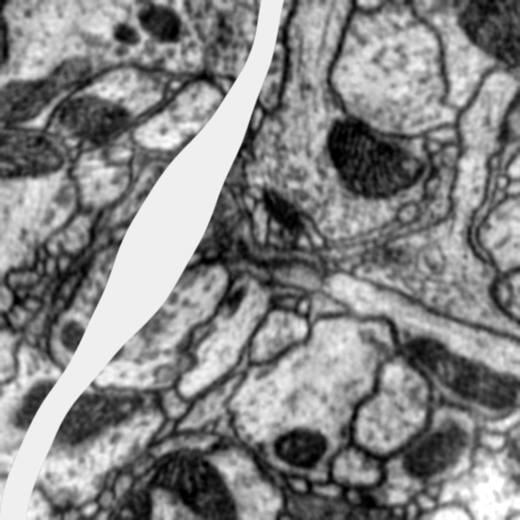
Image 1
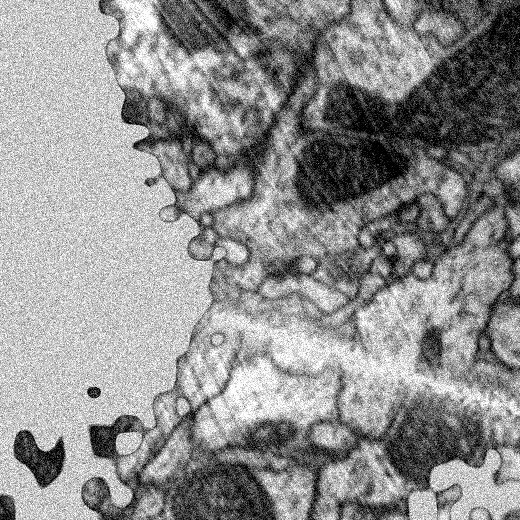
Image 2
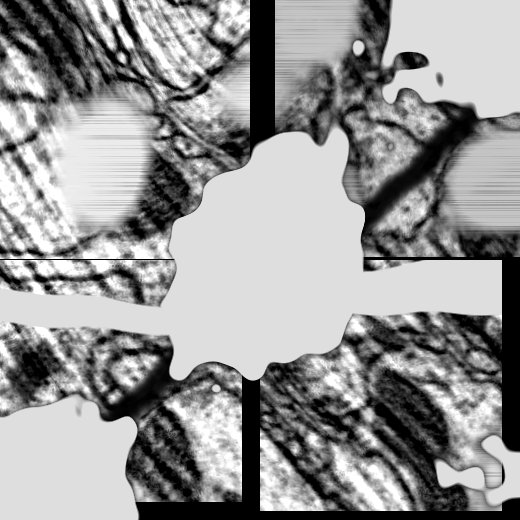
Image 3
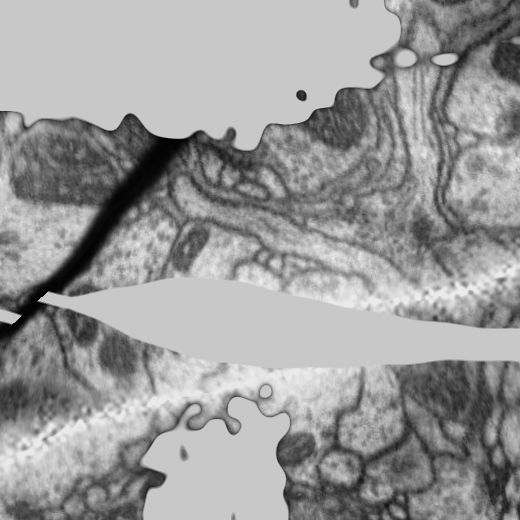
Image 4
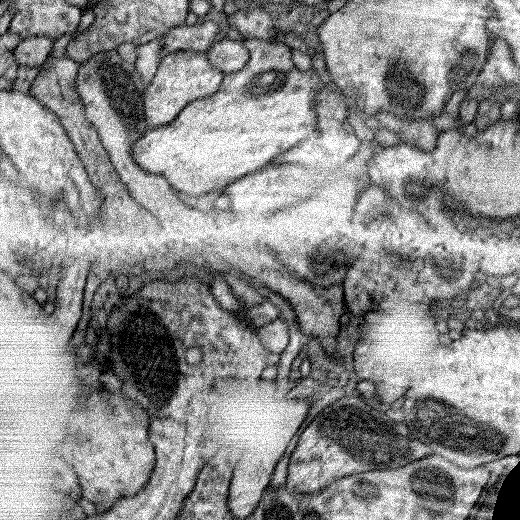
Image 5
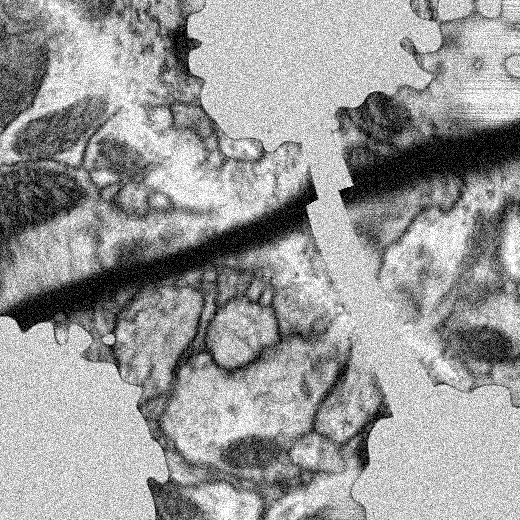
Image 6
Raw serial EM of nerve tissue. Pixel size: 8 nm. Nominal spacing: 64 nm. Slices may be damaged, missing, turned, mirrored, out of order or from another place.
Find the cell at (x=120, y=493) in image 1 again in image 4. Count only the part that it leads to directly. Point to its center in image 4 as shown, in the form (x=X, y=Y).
(x=96, y=495)

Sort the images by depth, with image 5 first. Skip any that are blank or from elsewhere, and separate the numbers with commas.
5, 4, 1, 3, 6, 2

